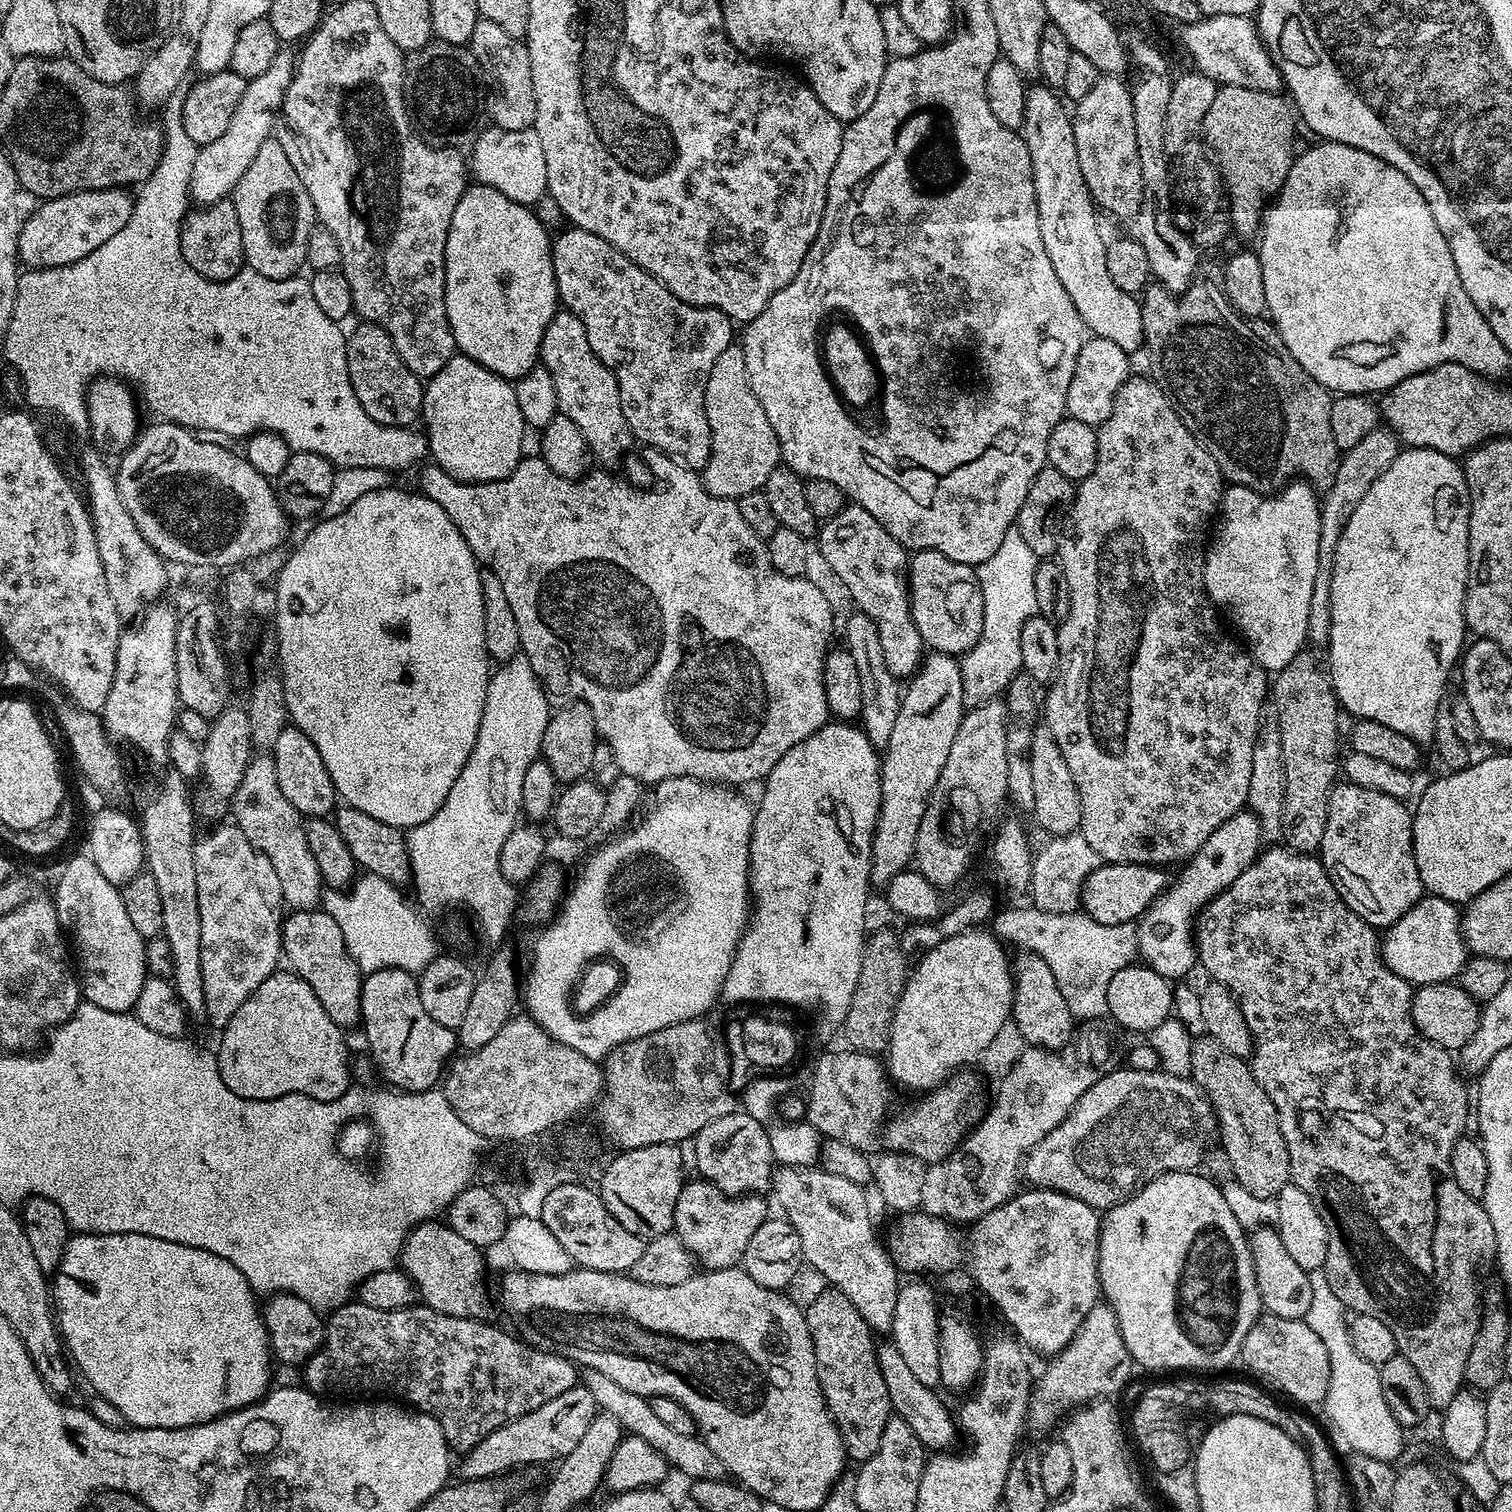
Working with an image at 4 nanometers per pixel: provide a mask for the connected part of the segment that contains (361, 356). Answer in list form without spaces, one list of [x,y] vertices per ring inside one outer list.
[[[367,322],[357,325],[346,336],[346,366],[354,394],[358,394],[358,402],[362,402],[362,410],[366,410],[366,414],[370,414],[370,418],[382,426],[413,427],[421,419],[424,410],[424,384],[421,377],[415,376],[410,366],[402,362],[390,334],[386,334],[382,326]]]

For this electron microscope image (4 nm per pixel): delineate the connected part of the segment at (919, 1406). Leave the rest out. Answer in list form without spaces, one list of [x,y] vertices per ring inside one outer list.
[[[891,1342],[877,1343],[876,1357],[878,1366],[882,1370],[882,1379],[886,1381],[886,1394],[890,1394],[892,1411],[905,1420],[906,1424],[914,1430],[928,1450],[948,1450],[958,1437],[958,1424],[954,1419],[954,1412],[940,1401],[939,1391],[928,1388],[906,1366],[902,1354],[898,1354],[898,1346]]]

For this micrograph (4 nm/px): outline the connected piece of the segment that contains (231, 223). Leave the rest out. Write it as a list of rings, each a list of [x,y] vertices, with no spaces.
[[[231,199],[193,207],[180,225],[180,241],[182,258],[208,280],[229,280],[245,267],[242,226],[238,226],[238,210],[234,210]]]

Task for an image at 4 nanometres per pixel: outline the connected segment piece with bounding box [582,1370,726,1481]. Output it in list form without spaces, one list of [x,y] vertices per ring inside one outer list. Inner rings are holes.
[[[591,1370],[583,1373],[582,1387],[594,1394],[594,1402],[599,1411],[614,1414],[614,1418],[618,1418],[621,1429],[627,1435],[638,1436],[650,1442],[650,1446],[654,1446],[654,1450],[658,1450],[675,1471],[677,1468],[682,1475],[688,1476],[689,1481],[725,1479],[726,1473],[722,1462],[718,1462],[718,1454],[714,1454],[714,1450],[710,1450],[710,1446],[706,1446],[706,1442],[700,1439],[699,1435],[687,1436],[678,1434],[678,1430],[670,1430],[670,1426],[666,1426],[666,1422],[660,1421],[658,1414],[650,1410],[645,1397],[618,1386],[614,1378],[606,1378],[606,1374]]]

